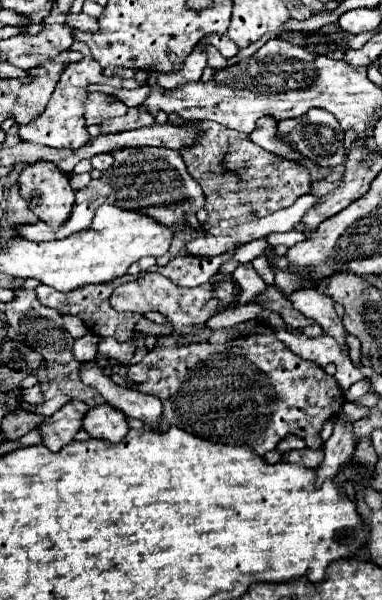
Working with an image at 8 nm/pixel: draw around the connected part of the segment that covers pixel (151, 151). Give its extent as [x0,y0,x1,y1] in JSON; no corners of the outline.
[17,148,205,242]

